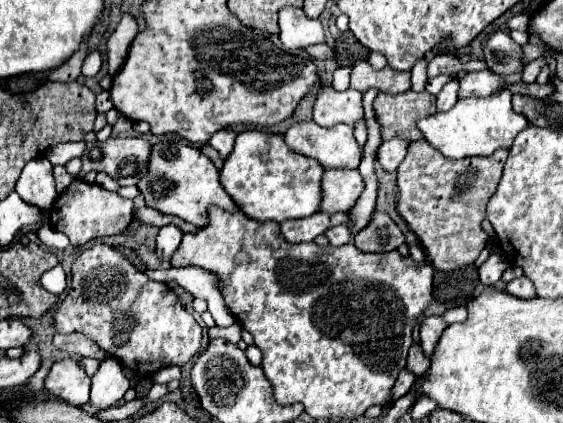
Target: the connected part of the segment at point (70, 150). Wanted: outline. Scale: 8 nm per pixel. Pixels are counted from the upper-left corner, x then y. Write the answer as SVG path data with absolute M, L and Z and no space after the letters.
M70 142L70 144L56 144L52 146L52 150L48 150L46 158L50 160L52 166L56 164L66 164L68 160L72 160L74 156L82 156L86 144L84 142Z

